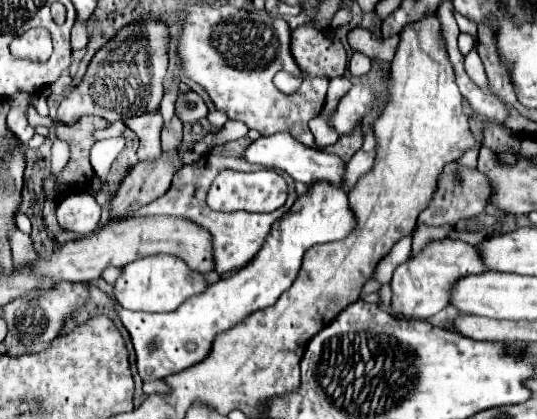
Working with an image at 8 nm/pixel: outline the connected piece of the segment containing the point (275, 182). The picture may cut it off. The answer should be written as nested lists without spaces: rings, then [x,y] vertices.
[[[261,169],[255,173],[237,173],[237,171],[221,171],[207,195],[207,205],[219,211],[247,211],[247,213],[269,213],[283,207],[287,199],[287,183],[285,179],[269,169]]]

